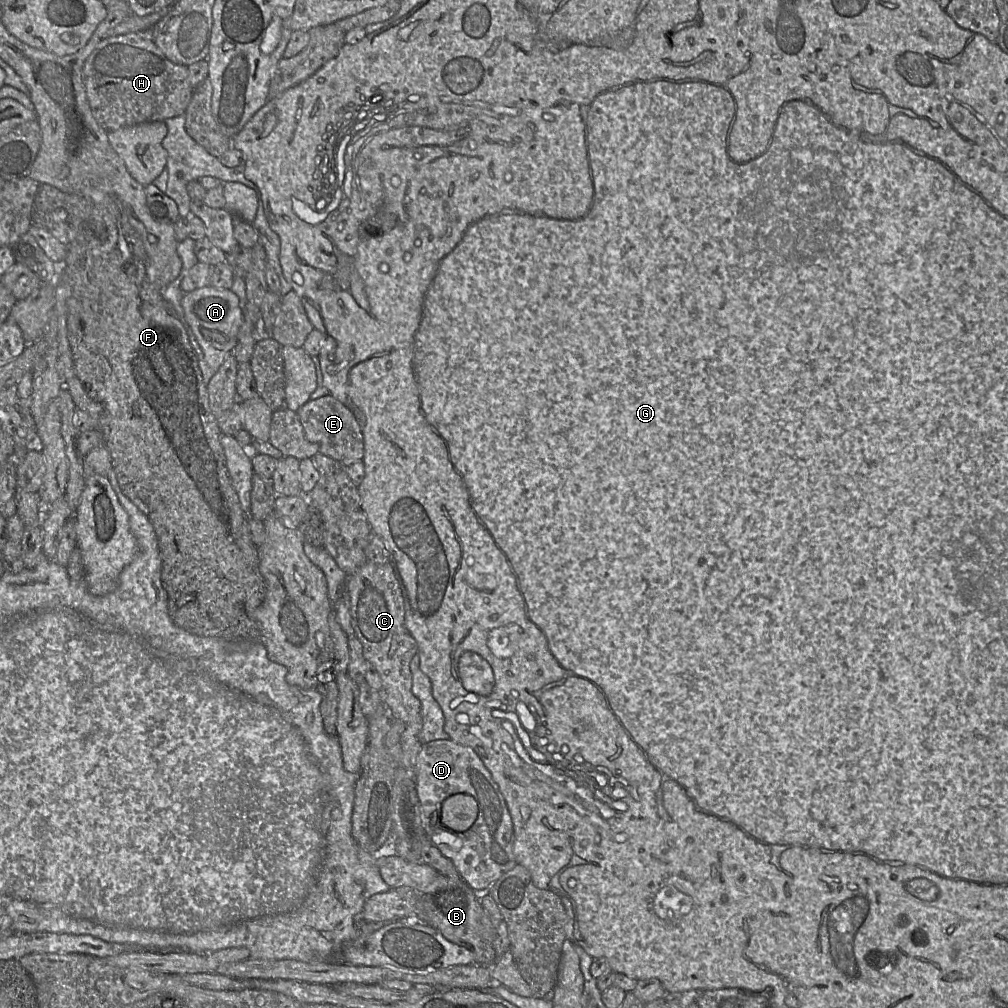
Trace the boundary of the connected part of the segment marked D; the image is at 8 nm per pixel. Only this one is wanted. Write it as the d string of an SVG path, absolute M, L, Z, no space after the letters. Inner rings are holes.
M435 740L423 744L417 758L416 791L420 802L421 820L441 824L442 803L455 794L470 794L478 804L478 817L464 833L439 827L430 841L450 859L461 879L479 894L487 892L504 873L516 864L514 827L511 814L498 784L477 753L453 740Z

